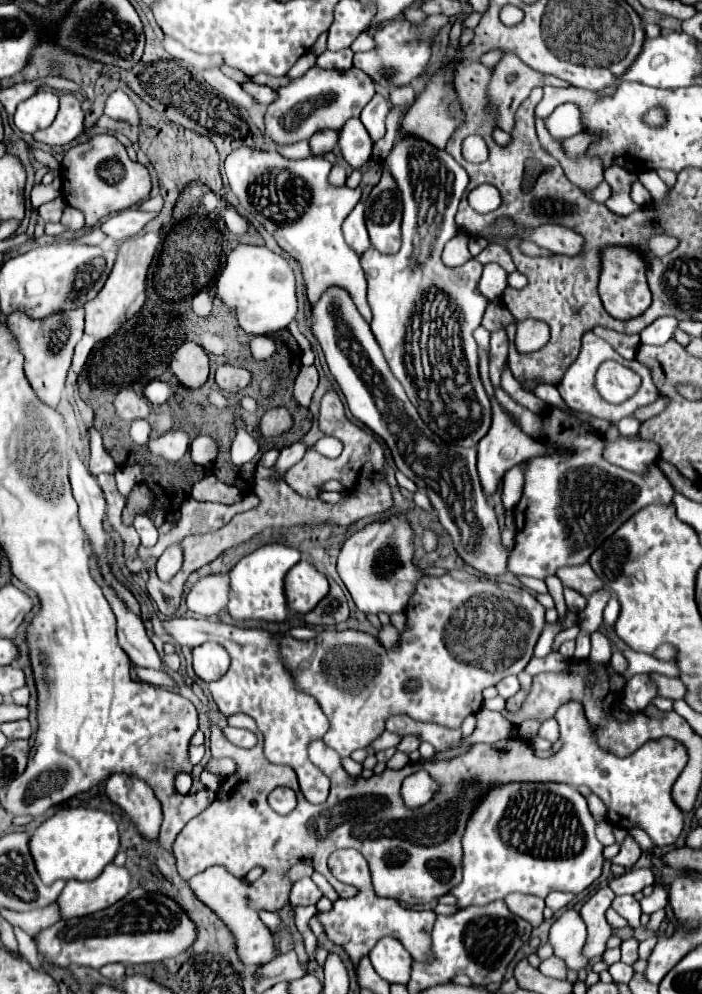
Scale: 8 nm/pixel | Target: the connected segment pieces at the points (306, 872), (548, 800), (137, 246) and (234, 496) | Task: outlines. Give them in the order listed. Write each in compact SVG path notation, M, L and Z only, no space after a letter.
M299 863L295 865L291 871L289 871L289 879L291 881L297 881L303 877L311 877L313 875L313 867L309 863Z
M511 781L511 783L497 783L493 785L493 789L487 789L481 795L481 801L477 801L465 833L463 833L463 881L453 889L453 895L459 899L461 907L469 907L469 905L487 905L493 901L501 901L505 899L509 893L527 893L527 895L537 895L541 899L545 899L551 891L571 891L571 893L579 893L585 887L589 887L599 875L601 875L601 867L603 867L603 845L597 841L595 837L595 819L591 817L589 809L587 809L587 801L585 797L575 789L569 787L565 783L529 783L529 781Z
M145 233L145 235L127 239L119 247L119 255L117 255L117 261L113 265L113 271L111 271L107 283L103 285L103 289L97 293L97 297L93 301L85 303L85 333L87 335L95 337L97 341L105 341L125 321L129 321L131 317L135 317L141 311L141 307L145 303L145 275L147 275L147 267L155 255L157 245L159 245L159 235Z
M208 474L201 481L197 481L191 489L191 497L195 501L217 501L217 503L227 503L233 505L242 500L243 492L236 486L227 485L214 474Z

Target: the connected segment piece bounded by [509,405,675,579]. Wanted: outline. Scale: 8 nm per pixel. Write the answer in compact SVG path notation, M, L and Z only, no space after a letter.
M557 405L549 407L541 417L541 441L547 447L553 447L561 453L549 453L541 457L533 457L527 461L525 475L525 487L523 497L515 507L515 547L509 555L509 571L515 575L527 575L535 579L545 579L549 575L555 575L559 567L571 567L571 565L583 565L589 561L591 553L611 535L617 527L621 527L637 509L643 509L651 503L671 503L675 489L665 477L665 473L653 465L649 473L639 475L631 473L623 467L617 467L603 457L603 441L599 433L593 433L593 427L585 421L579 421L571 413L565 413Z

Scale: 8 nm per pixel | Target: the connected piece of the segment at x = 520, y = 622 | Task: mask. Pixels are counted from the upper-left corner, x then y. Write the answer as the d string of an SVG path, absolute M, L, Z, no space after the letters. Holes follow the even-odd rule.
M451 569L441 577L421 577L417 589L411 595L405 615L405 629L399 631L395 649L385 649L371 633L357 629L329 629L319 631L309 641L293 639L291 635L275 635L281 659L295 681L295 689L315 697L323 713L329 717L329 731L323 743L335 749L341 757L349 757L355 749L367 747L375 737L385 731L385 721L391 715L407 715L415 721L439 723L449 729L459 729L467 715L475 715L481 709L481 691L489 685L497 685L507 675L517 675L525 669L533 657L533 647L545 627L545 607L525 591L497 581L483 581L485 577L471 575L463 569ZM415 677L419 681L417 691L407 691L403 683Z

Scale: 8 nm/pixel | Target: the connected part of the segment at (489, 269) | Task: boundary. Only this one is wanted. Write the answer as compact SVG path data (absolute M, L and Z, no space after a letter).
M487 263L483 267L483 277L479 283L481 293L489 299L489 301L499 301L503 289L507 287L507 273L505 269L501 269L497 263Z

